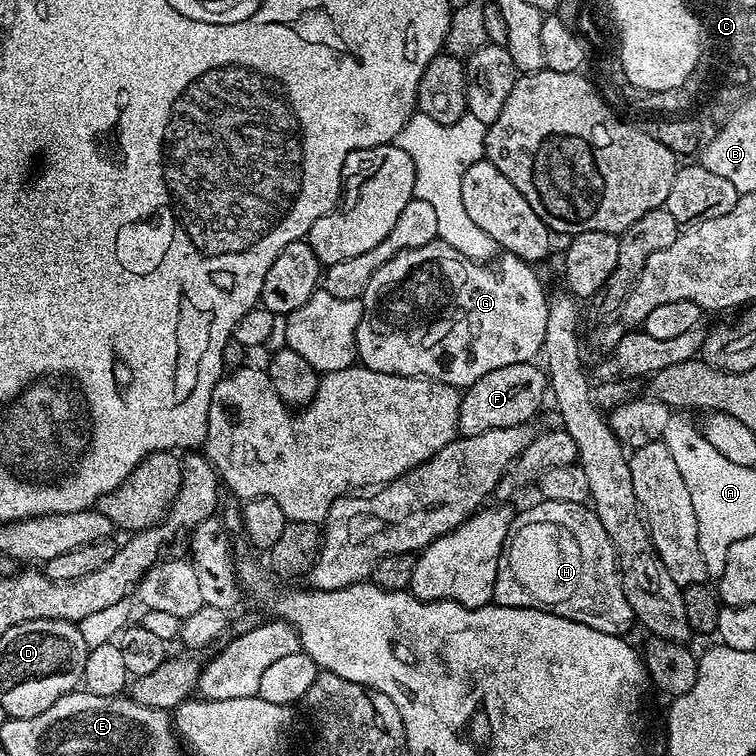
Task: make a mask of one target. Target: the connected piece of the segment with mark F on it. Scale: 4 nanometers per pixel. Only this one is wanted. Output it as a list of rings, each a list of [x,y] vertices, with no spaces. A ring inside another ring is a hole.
[[[529,362],[527,364],[515,364],[514,366],[502,366],[502,370],[490,370],[490,374],[485,374],[482,378],[478,378],[478,382],[474,382],[470,387],[463,389],[460,398],[460,409],[458,410],[458,432],[461,437],[474,436],[478,434],[484,434],[488,430],[498,430],[500,427],[521,427],[527,425],[527,420],[535,414],[540,408],[540,403],[543,402],[544,396],[546,400],[546,393],[549,391],[550,385],[548,383],[548,377],[543,367],[535,368],[535,363]]]

